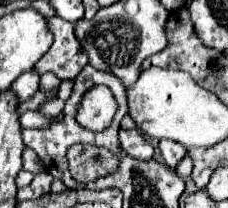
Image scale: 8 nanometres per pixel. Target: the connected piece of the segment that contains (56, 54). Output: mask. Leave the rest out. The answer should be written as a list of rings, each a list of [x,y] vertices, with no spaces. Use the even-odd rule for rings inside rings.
[[[56,16],[48,18],[48,28],[54,34],[54,44],[50,52],[36,64],[36,70],[40,74],[54,72],[60,80],[76,78],[78,72],[88,64],[88,54],[74,34],[74,24]]]

